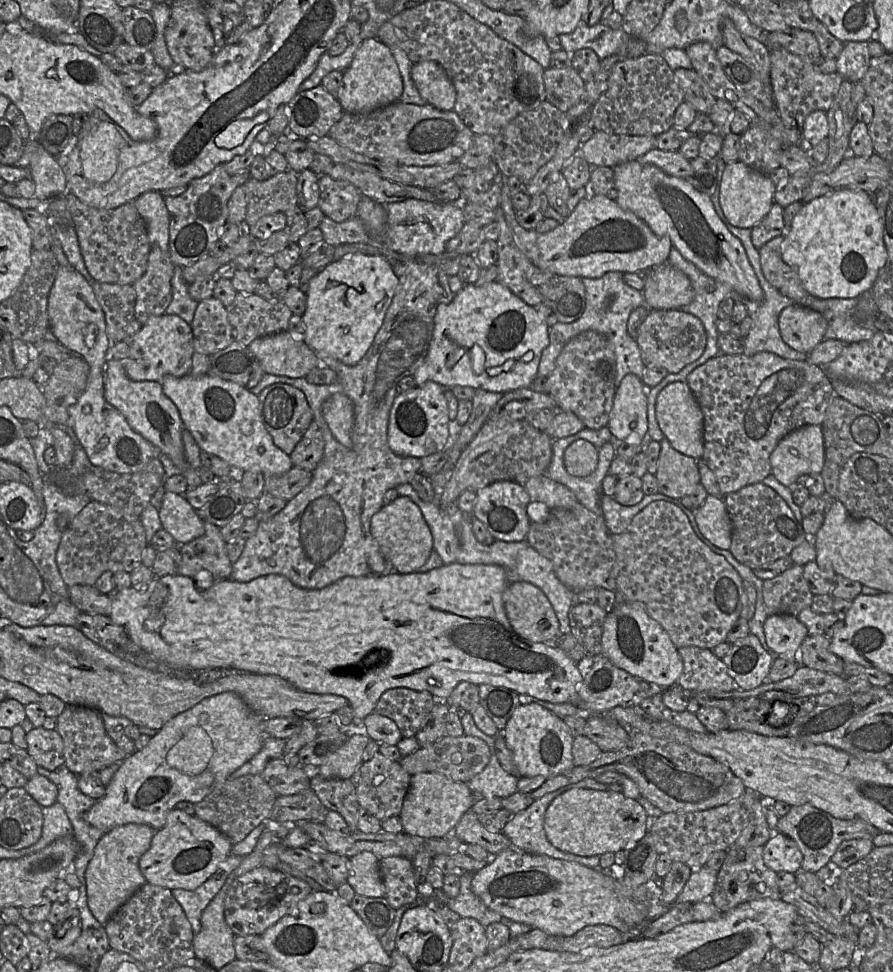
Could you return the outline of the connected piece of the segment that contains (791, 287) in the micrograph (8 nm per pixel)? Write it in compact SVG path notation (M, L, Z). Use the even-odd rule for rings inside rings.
M785 235L777 236L760 249L761 269L767 281L781 294L796 304L824 312L825 299L810 294L802 285L798 275L783 260Z

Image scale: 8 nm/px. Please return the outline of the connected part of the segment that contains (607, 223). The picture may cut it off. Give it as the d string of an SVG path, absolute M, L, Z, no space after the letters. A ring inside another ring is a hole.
M503 175L500 206L507 224L515 235L518 247L534 266L551 272L553 275L600 278L609 271L636 272L649 270L668 263L672 248L670 237L656 235L641 218L630 211L622 209L615 200L604 195L592 195L581 199L573 212L552 231L538 233L535 230L523 228L517 222L516 210L511 202L511 192L506 184L506 178Z

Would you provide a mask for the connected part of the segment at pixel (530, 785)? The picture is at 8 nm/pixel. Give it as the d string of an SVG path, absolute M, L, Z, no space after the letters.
M629 730L629 735L630 738L626 747L617 751L602 751L600 756L591 764L574 766L571 770L555 776L520 777L517 783L517 791L536 800L567 784L575 783L585 778L595 779L599 774L613 770L632 779L638 785L641 796L648 799L663 813L672 813L695 812L722 806L737 800L747 789L743 781L727 766L709 756L697 753L689 746L654 737L640 730Z

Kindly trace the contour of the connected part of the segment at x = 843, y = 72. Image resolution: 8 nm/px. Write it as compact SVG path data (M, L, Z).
M867 41L845 42L843 50L839 54L837 72L843 79L852 83L862 80L869 69L871 55Z

